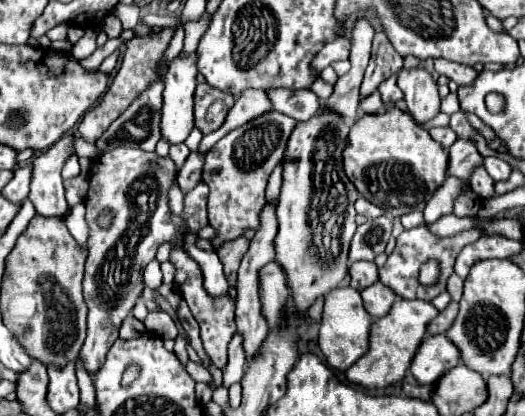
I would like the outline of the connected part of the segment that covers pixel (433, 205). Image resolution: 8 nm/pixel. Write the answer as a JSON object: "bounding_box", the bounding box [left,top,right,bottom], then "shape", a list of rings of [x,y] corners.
{"bounding_box":[424,177,466,223],"shape":[[[448,177],[446,183],[434,193],[434,197],[430,199],[430,203],[428,203],[426,209],[424,209],[424,219],[426,219],[426,223],[434,223],[434,221],[438,221],[440,217],[452,213],[452,205],[454,205],[456,197],[458,197],[464,189],[466,189],[466,187],[464,187],[456,177],[454,177],[454,179]]]}

